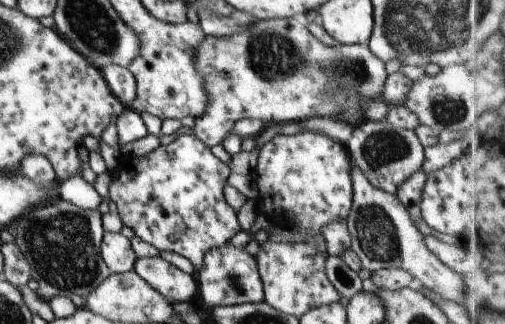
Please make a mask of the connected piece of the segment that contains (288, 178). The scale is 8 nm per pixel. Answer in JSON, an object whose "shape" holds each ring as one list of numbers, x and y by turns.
{"shape":[[301,131,296,135,275,136,260,151,258,173,260,177,256,183,262,191,262,199,266,201,272,212,285,215,289,221,292,221,294,227,321,234,321,229,326,224,334,220,346,220,351,211,353,199,351,156,347,151,347,144,334,141,328,135]]}

